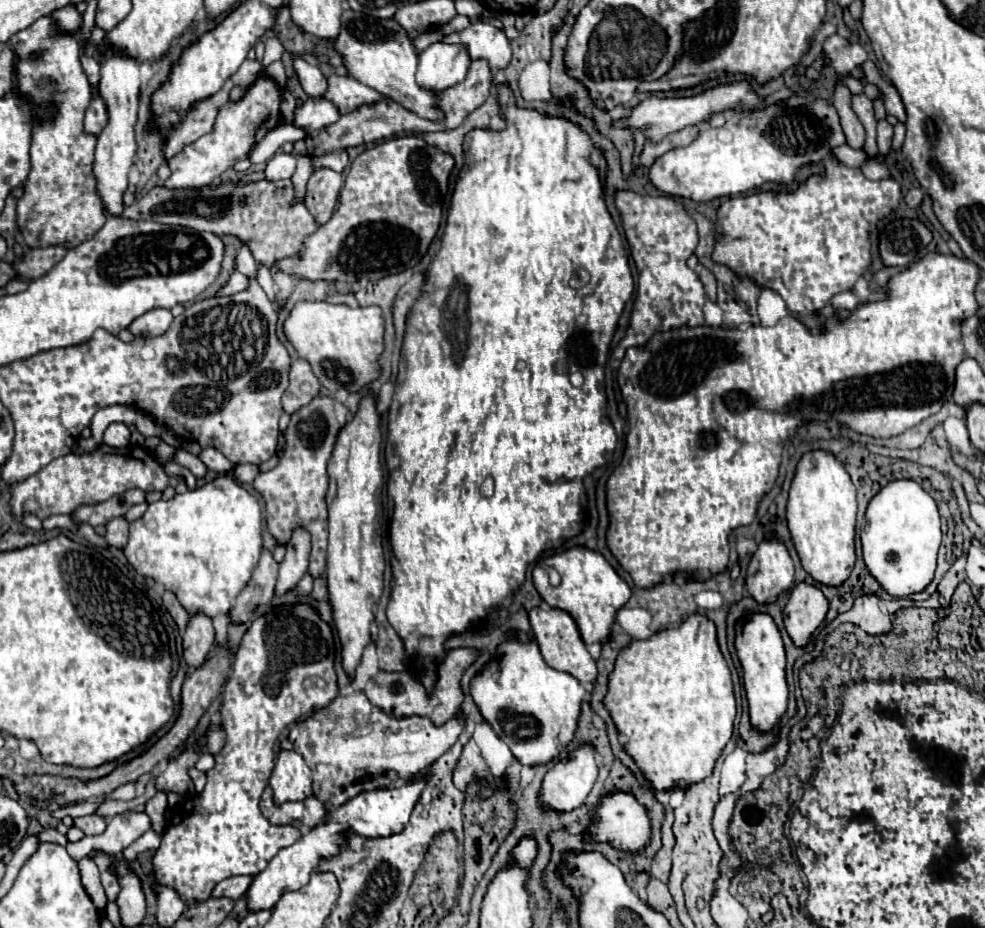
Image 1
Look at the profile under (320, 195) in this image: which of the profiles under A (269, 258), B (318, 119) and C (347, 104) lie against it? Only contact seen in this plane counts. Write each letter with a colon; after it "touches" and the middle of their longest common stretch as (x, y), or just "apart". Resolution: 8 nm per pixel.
A: touches (310, 213)
B: apart
C: apart

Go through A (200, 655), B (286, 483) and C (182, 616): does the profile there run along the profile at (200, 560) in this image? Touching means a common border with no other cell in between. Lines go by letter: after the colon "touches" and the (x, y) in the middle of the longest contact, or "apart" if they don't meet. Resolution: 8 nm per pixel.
A: touches (203, 614)
B: touches (261, 505)
C: touches (178, 600)

